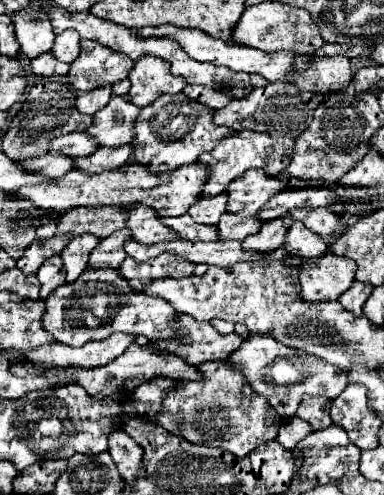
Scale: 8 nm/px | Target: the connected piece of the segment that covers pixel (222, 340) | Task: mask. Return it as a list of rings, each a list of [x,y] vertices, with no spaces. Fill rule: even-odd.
[[[183,314],[183,334],[187,334],[187,342],[161,342],[159,346],[167,346],[173,354],[179,354],[185,362],[199,366],[207,360],[229,358],[241,344],[243,338],[239,334],[219,334],[209,322],[195,322],[195,318]]]

